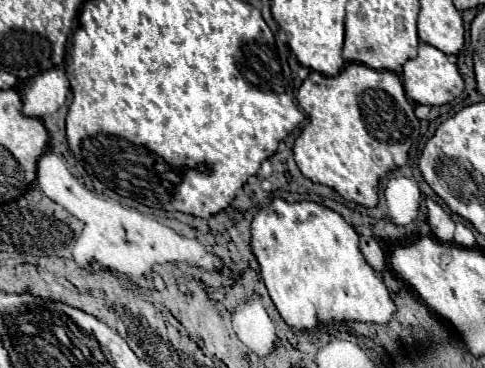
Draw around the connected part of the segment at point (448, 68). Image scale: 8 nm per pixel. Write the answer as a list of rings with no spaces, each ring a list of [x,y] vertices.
[[[421,44],[419,56],[403,66],[403,88],[409,100],[425,106],[443,106],[463,92],[463,78],[453,62],[435,46]]]

